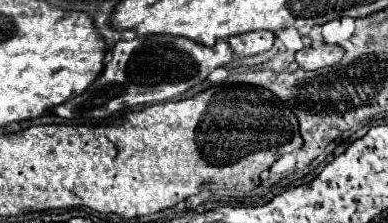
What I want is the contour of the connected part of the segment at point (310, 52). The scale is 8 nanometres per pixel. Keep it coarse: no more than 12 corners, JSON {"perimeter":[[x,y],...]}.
{"perimeter":[[321,43],[297,53],[301,69],[331,67],[345,49]]}

